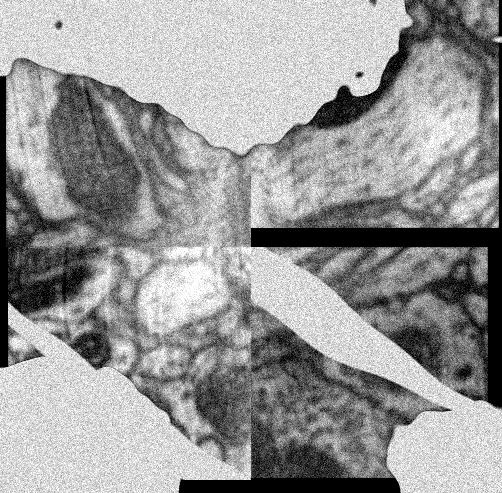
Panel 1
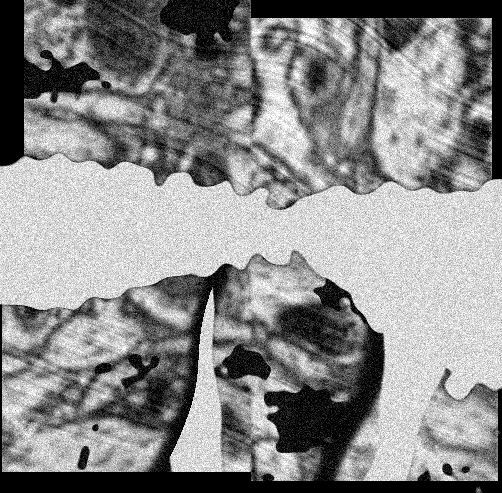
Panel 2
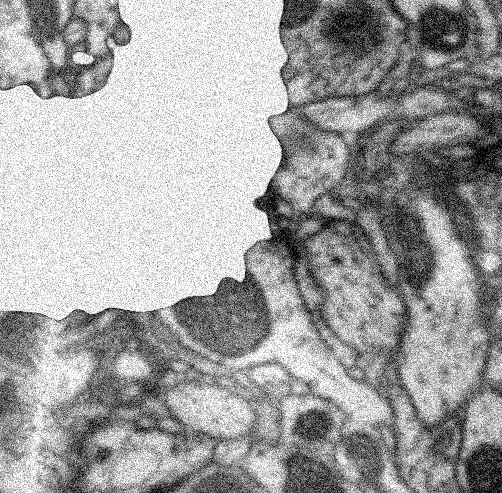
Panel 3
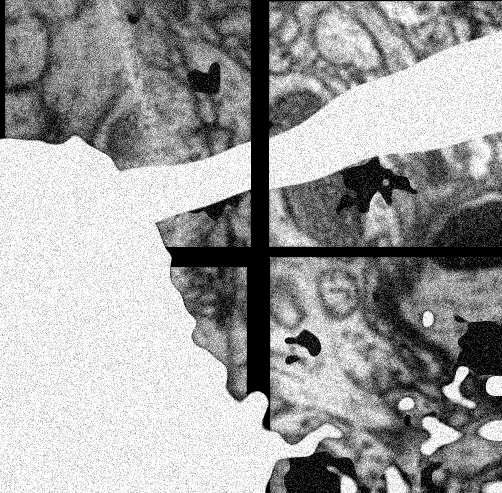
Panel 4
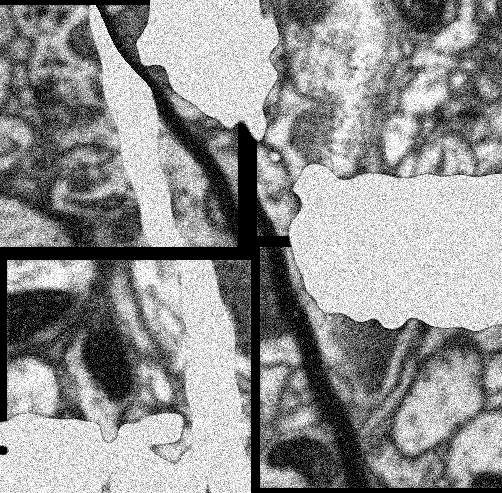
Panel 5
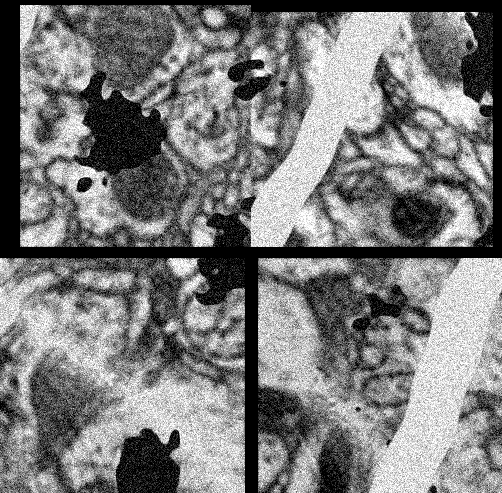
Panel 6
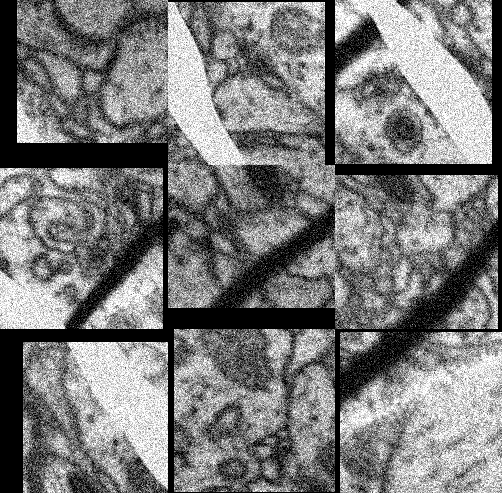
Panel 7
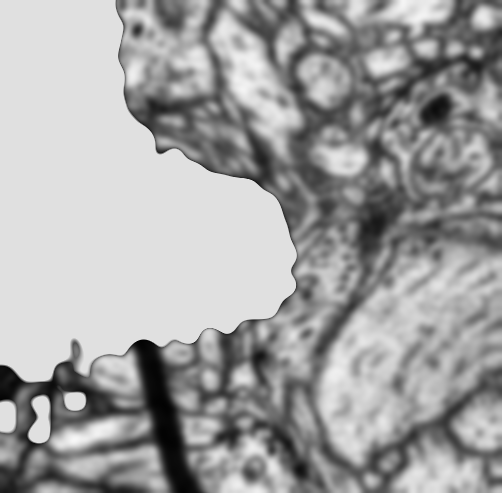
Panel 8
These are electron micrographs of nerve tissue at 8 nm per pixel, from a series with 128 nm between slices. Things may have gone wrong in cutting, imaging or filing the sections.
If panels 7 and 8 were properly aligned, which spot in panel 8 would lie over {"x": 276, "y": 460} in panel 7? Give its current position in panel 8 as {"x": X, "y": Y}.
{"x": 222, "y": 142}

